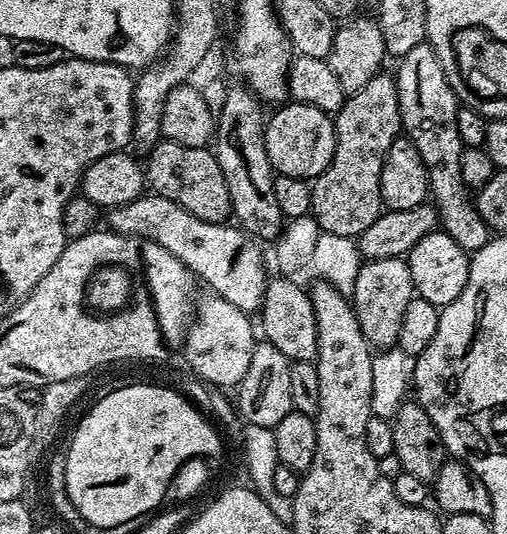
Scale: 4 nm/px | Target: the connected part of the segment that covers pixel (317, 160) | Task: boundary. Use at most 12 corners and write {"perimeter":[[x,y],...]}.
{"perimeter":[[289,101],[267,116],[276,175],[315,180],[336,148],[333,116]]}

